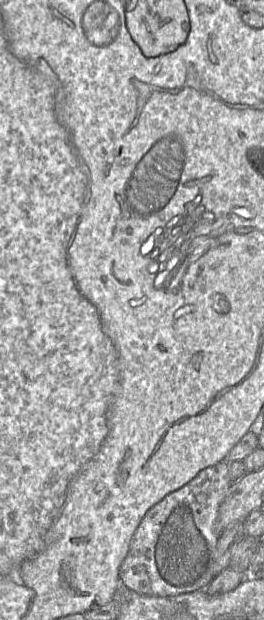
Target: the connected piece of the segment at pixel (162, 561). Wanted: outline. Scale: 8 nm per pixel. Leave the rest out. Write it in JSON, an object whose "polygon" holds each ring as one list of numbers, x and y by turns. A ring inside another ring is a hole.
{"polygon":[[218,462,202,469,181,488,166,495,153,506,139,524,130,543,129,553,124,559,119,577,129,589,147,596,176,596,204,590,214,577,215,550,220,537,217,530,219,507,225,499,232,482,229,463]]}

